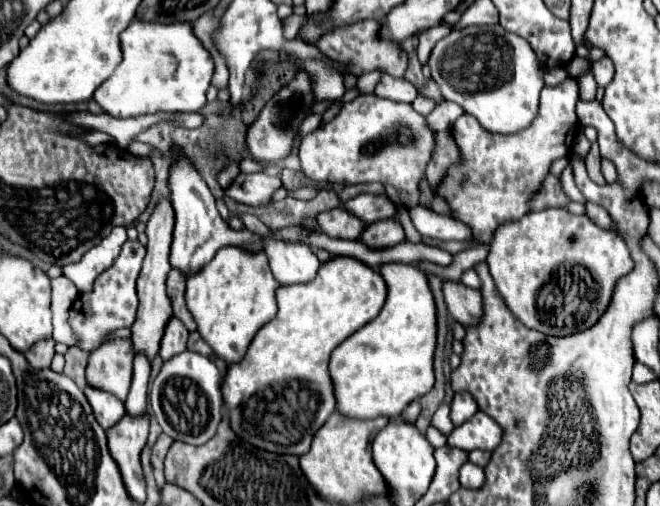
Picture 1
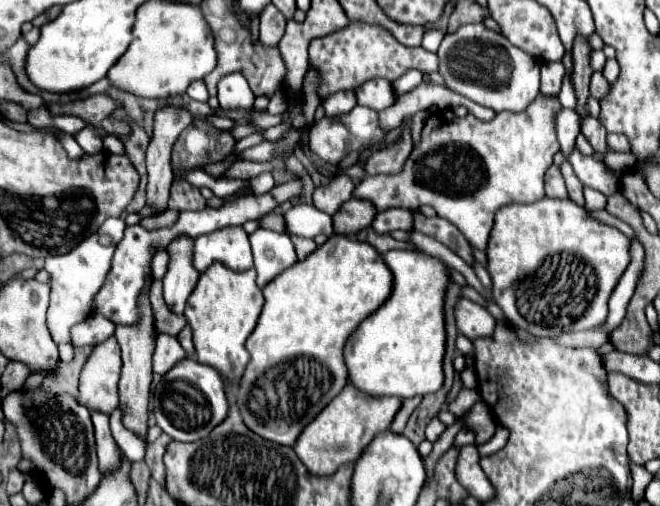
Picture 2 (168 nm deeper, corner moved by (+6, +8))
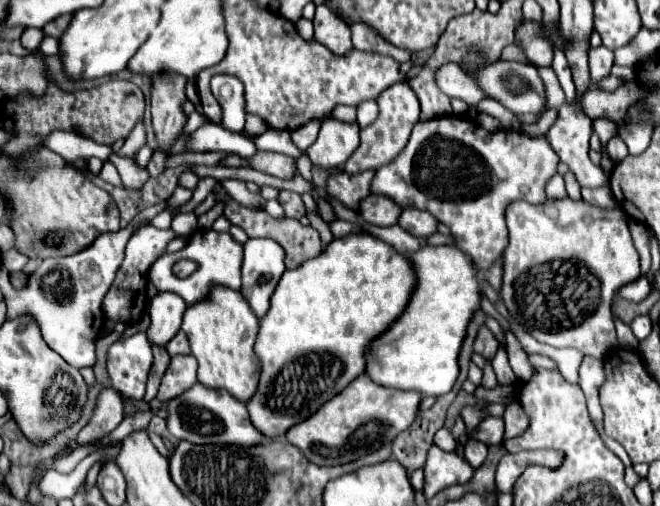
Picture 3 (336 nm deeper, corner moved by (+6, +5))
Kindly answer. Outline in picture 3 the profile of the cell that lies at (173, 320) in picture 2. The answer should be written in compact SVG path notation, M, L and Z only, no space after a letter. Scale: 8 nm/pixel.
M152 345L152 355L154 355L154 361L152 361L152 367L150 367L148 387L146 387L146 395L144 395L146 403L150 403L156 397L160 379L162 379L166 367L168 367L168 361L170 361L170 355L168 355L168 351L166 351L164 345Z

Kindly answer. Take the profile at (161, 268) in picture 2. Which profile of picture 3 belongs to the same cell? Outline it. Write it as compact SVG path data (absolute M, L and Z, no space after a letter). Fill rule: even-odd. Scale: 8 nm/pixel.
M200 229L194 235L190 235L184 249L176 251L176 253L162 255L150 267L150 277L152 277L152 283L154 283L154 287L158 291L174 291L188 305L192 305L196 301L202 301L208 295L208 289L210 289L212 283L226 285L226 287L232 287L232 289L240 289L240 265L242 265L242 259L244 259L244 245L238 243L230 233L218 233L214 229L206 229L206 231ZM182 259L190 259L190 261L198 263L198 269L192 275L184 277L184 279L176 277L172 273L172 267Z

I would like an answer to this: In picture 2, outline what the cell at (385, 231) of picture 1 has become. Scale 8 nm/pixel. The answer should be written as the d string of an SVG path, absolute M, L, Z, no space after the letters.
M392 208L392 210L380 212L376 216L376 220L372 222L372 228L378 234L388 234L388 232L394 232L394 230L412 230L412 220L414 220L412 210Z

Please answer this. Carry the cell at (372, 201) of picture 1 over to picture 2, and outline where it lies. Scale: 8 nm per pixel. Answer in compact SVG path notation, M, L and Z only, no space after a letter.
M538 96L524 112L498 112L494 120L482 122L468 114L458 118L454 110L440 110L428 116L418 146L412 148L404 168L398 174L366 176L354 196L368 200L376 210L432 206L440 218L450 220L466 240L486 250L494 214L500 206L512 202L542 200L544 174L552 158L560 152L556 140L554 114L560 110L558 98Z

